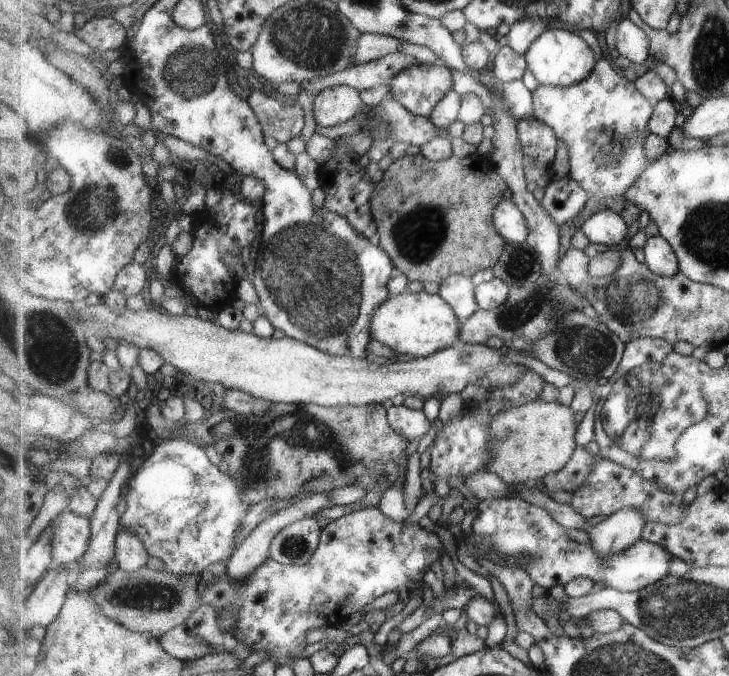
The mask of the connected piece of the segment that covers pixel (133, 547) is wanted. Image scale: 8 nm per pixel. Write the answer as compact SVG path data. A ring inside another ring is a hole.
M122 527L120 536L116 540L118 546L117 562L119 568L128 572L138 572L142 568L148 568L150 562L150 552L146 548L146 544L140 540L140 536L134 536L132 532L128 532Z

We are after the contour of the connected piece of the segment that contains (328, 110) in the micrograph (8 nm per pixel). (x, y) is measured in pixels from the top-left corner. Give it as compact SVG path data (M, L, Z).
M339 85L320 93L315 100L315 119L321 126L334 128L360 116L366 104L356 88Z

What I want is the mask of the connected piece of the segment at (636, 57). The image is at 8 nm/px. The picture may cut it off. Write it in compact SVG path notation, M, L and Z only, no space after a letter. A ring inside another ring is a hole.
M630 17L617 29L617 51L637 64L652 61L651 39L646 30Z

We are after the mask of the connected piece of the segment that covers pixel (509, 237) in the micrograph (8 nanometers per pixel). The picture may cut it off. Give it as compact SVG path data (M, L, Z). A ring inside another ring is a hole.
M506 199L494 212L494 224L509 243L526 243L530 238L530 224L524 210L513 199Z

